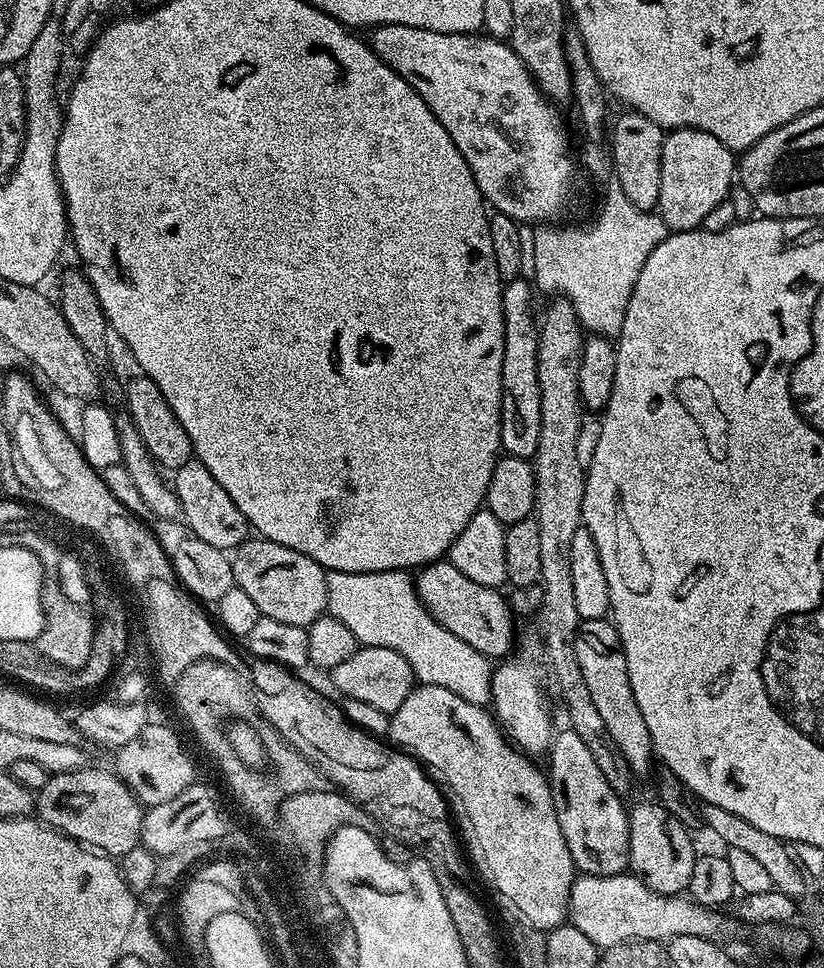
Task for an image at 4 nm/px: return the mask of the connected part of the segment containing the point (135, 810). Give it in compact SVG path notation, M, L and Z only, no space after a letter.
M85 766L74 770L73 772L58 772L52 775L50 782L46 782L46 786L42 786L42 790L36 793L36 810L35 815L39 817L43 823L47 824L49 828L54 828L64 836L68 836L71 840L78 840L81 844L93 849L99 850L101 853L107 854L113 858L119 858L125 856L130 850L134 850L140 844L140 827L144 821L145 809L142 807L139 800L136 799L131 788L127 788L115 771L109 770L108 772L104 768L91 768L91 766Z

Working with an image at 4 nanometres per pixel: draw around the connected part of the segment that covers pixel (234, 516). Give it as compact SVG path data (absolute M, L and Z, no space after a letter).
M193 458L186 466L175 469L174 487L180 503L180 514L183 523L188 523L188 532L202 538L202 542L210 542L210 546L218 546L225 550L236 550L249 539L250 525L242 510L234 506L234 498L218 486L218 478L206 470L201 460Z

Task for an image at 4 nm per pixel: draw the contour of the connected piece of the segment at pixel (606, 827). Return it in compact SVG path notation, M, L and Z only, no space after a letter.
M571 730L557 731L552 747L546 753L548 785L562 826L562 838L570 846L570 858L576 863L577 873L586 876L618 876L628 868L630 854L629 809L624 808L621 793L606 782L602 770L590 754L586 742Z

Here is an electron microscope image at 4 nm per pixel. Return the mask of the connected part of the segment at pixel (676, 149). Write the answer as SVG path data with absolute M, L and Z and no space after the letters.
M678 128L669 131L664 138L664 145L662 146L662 190L658 190L658 202L656 208L658 209L658 215L666 222L666 226L672 232L695 232L701 227L700 224L724 199L728 196L728 191L731 190L732 184L734 188L734 177L738 172L738 160L734 153L726 146L722 146L722 142L718 142L718 138L714 138L714 134L706 134L700 128Z

